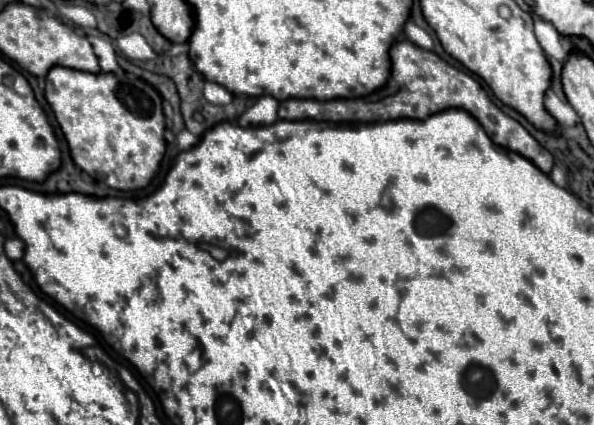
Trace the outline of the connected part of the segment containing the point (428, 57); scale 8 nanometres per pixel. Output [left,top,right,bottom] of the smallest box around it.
[278,40,552,174]

